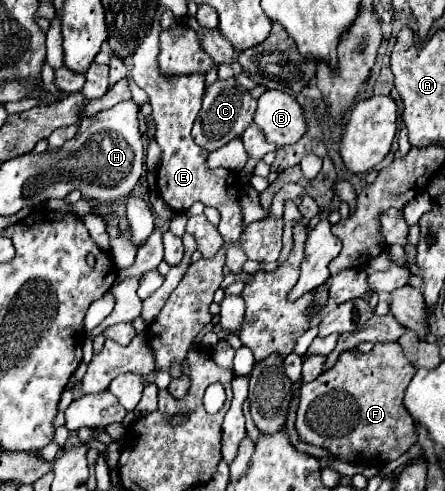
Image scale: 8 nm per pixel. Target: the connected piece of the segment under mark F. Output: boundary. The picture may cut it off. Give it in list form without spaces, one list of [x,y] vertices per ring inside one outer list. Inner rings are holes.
[[[398,343],[374,345],[374,349],[370,353],[344,351],[332,369],[328,369],[316,381],[306,383],[302,387],[300,405],[296,411],[296,431],[298,431],[300,439],[304,443],[328,449],[330,453],[334,453],[336,457],[340,457],[346,463],[382,467],[390,461],[396,461],[418,441],[418,433],[414,429],[414,419],[402,405],[404,391],[406,391],[408,383],[412,381],[414,373],[416,373],[414,365],[404,357],[404,351]]]

